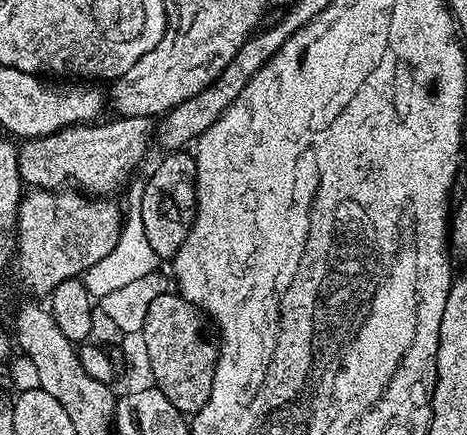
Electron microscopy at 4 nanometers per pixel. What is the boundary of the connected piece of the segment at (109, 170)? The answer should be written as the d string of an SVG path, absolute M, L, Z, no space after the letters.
M149 117L113 120L69 125L50 135L23 140L17 146L23 186L56 190L70 186L87 195L114 195L131 178L146 147L152 143L152 121Z

